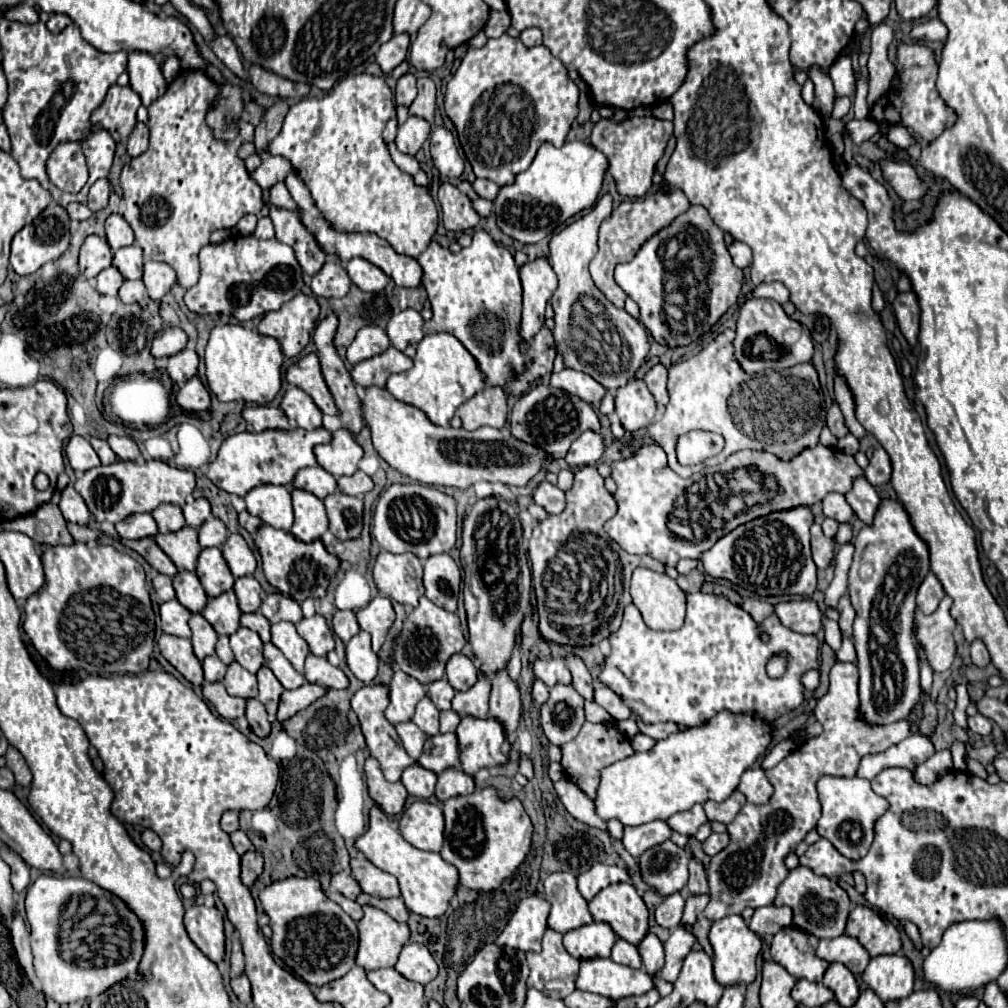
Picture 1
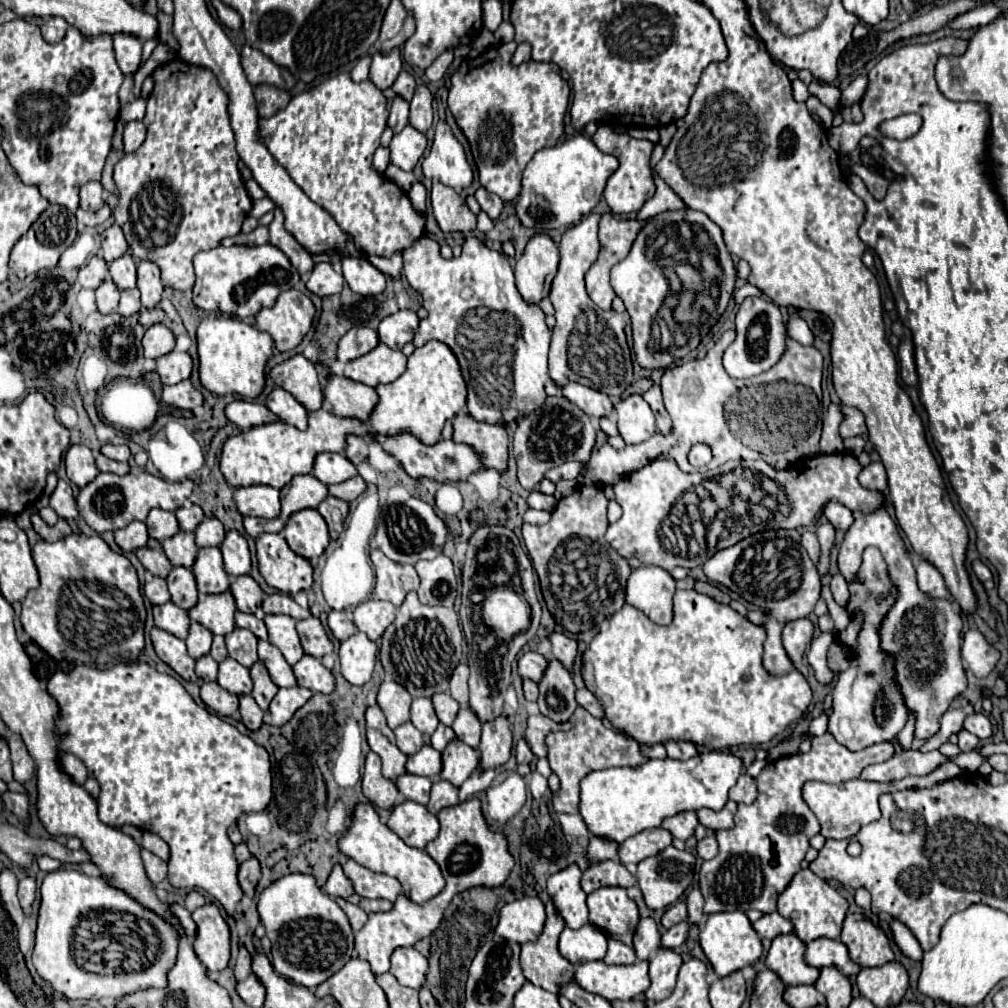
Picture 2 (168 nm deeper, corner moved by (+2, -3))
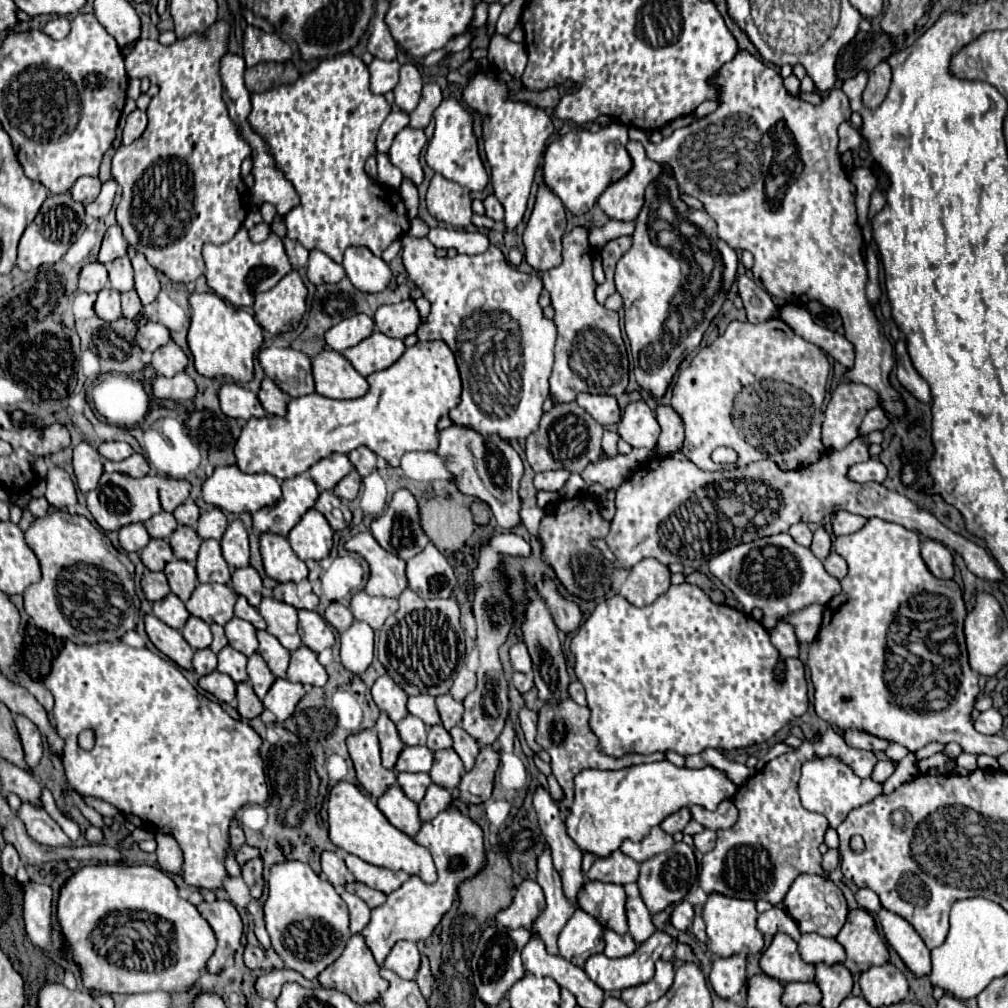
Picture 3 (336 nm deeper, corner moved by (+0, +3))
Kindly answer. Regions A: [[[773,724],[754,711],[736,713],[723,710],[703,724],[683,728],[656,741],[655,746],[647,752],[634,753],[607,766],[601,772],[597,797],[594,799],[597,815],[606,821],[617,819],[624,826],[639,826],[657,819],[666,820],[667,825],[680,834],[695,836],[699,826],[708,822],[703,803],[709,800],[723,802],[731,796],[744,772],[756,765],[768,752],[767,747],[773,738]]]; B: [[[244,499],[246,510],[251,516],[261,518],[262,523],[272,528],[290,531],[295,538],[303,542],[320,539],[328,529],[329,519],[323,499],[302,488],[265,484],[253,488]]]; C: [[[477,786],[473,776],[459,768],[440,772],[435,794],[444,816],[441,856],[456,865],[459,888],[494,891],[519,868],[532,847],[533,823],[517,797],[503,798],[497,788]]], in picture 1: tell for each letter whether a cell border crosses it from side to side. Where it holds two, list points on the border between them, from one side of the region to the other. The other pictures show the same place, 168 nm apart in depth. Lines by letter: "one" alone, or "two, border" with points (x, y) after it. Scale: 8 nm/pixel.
A: two, border (702, 805), (695, 803), (689, 809), (676, 811), (666, 821)
B: two, border (289, 487), (293, 510), (293, 523), (289, 528), (290, 530)
C: two, border (478, 787), (471, 793), (452, 795), (440, 802)

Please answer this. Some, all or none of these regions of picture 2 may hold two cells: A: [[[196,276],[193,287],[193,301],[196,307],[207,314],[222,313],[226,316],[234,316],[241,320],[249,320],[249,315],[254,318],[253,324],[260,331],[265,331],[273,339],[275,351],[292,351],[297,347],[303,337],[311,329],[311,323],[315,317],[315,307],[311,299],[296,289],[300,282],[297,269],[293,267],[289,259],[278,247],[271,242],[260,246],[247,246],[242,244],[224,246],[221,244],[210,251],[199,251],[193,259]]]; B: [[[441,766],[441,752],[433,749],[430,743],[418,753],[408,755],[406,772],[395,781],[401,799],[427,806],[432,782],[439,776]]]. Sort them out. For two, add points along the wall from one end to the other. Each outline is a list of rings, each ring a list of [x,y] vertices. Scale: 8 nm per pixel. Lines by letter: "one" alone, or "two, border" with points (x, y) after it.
A: two, border (295, 288), (284, 290), (271, 305), (264, 306), (254, 318)
B: two, border (406, 772), (420, 775), (433, 779)

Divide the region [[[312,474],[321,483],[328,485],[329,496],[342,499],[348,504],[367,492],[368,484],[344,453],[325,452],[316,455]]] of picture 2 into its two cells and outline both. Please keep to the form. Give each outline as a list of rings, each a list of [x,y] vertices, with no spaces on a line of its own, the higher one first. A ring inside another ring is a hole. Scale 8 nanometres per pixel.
[[[325,452],[316,455],[312,474],[324,485],[334,485],[358,475],[358,468],[350,463],[344,453]]]
[[[358,474],[352,477],[352,479],[343,481],[343,483],[328,485],[328,492],[329,496],[337,497],[337,499],[342,499],[349,504],[357,499],[359,495],[366,494],[367,488],[368,484]]]

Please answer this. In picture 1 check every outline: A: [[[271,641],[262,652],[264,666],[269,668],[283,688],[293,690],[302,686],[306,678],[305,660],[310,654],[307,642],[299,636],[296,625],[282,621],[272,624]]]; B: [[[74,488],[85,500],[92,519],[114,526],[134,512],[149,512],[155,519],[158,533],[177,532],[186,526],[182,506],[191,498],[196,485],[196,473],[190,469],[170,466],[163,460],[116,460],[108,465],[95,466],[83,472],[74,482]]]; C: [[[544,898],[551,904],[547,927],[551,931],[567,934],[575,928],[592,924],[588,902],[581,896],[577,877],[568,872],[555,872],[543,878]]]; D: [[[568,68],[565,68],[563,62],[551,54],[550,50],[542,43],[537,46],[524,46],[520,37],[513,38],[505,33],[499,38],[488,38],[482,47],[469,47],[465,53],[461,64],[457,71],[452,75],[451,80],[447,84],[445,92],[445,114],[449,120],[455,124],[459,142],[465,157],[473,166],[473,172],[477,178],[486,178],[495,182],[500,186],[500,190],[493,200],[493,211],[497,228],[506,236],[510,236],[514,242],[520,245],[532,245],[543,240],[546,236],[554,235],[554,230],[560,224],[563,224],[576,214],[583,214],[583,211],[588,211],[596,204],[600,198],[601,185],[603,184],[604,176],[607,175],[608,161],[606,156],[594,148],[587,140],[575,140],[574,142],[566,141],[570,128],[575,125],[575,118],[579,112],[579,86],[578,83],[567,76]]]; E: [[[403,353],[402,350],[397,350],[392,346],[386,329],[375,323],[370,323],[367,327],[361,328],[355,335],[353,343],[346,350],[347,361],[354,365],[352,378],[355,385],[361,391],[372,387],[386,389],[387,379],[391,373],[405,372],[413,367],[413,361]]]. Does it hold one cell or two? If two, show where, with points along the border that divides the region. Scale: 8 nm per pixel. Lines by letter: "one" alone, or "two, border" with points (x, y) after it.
A: two, border (270, 642), (286, 659), (303, 675)
B: two, border (181, 507), (174, 503), (165, 502), (160, 503), (149, 512)
C: one
D: two, border (565, 140), (559, 147), (546, 141), (536, 151), (530, 164), (510, 183), (500, 187)
E: two, border (391, 346), (381, 353), (363, 359), (354, 365)

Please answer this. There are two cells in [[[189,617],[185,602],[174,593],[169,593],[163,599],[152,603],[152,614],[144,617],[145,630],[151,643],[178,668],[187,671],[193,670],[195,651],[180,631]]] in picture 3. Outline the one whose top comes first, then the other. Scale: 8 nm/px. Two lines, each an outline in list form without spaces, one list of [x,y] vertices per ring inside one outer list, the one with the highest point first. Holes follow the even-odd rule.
[[[169,593],[156,603],[152,603],[152,614],[163,623],[182,631],[185,623],[190,617],[186,609],[185,602],[176,597],[174,593]]]
[[[153,614],[145,616],[144,621],[151,643],[164,654],[164,657],[174,662],[178,668],[187,669],[187,671],[193,670],[195,651],[185,641],[183,635],[177,629],[173,629],[157,619]]]

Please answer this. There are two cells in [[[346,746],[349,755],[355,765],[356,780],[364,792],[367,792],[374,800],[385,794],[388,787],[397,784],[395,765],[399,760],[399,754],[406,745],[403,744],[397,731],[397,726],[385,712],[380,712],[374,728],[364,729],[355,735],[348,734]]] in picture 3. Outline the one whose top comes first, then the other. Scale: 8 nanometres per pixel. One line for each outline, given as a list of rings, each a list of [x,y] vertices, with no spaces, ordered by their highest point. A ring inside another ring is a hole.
[[[380,712],[374,728],[378,735],[383,767],[395,772],[395,765],[397,760],[399,760],[399,754],[406,747],[399,737],[397,726],[389,719],[385,712]]]
[[[375,728],[364,729],[355,735],[348,734],[346,744],[355,765],[358,785],[371,798],[377,800],[388,787],[397,784],[397,773],[383,767]]]

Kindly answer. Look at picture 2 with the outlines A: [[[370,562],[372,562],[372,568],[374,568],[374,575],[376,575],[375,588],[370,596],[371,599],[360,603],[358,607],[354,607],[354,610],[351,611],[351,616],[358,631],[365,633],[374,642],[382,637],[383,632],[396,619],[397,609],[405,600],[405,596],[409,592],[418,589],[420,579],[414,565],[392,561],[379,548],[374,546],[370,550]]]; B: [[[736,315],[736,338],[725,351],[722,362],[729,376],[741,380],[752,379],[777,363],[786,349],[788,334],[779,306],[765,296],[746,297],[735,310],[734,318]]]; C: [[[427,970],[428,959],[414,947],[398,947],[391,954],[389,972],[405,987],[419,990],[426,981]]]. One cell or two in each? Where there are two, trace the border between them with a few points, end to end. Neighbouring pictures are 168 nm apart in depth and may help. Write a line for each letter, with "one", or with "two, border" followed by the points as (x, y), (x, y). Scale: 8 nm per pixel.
A: two, border (371, 598), (389, 600), (397, 608)
B: one
C: one

